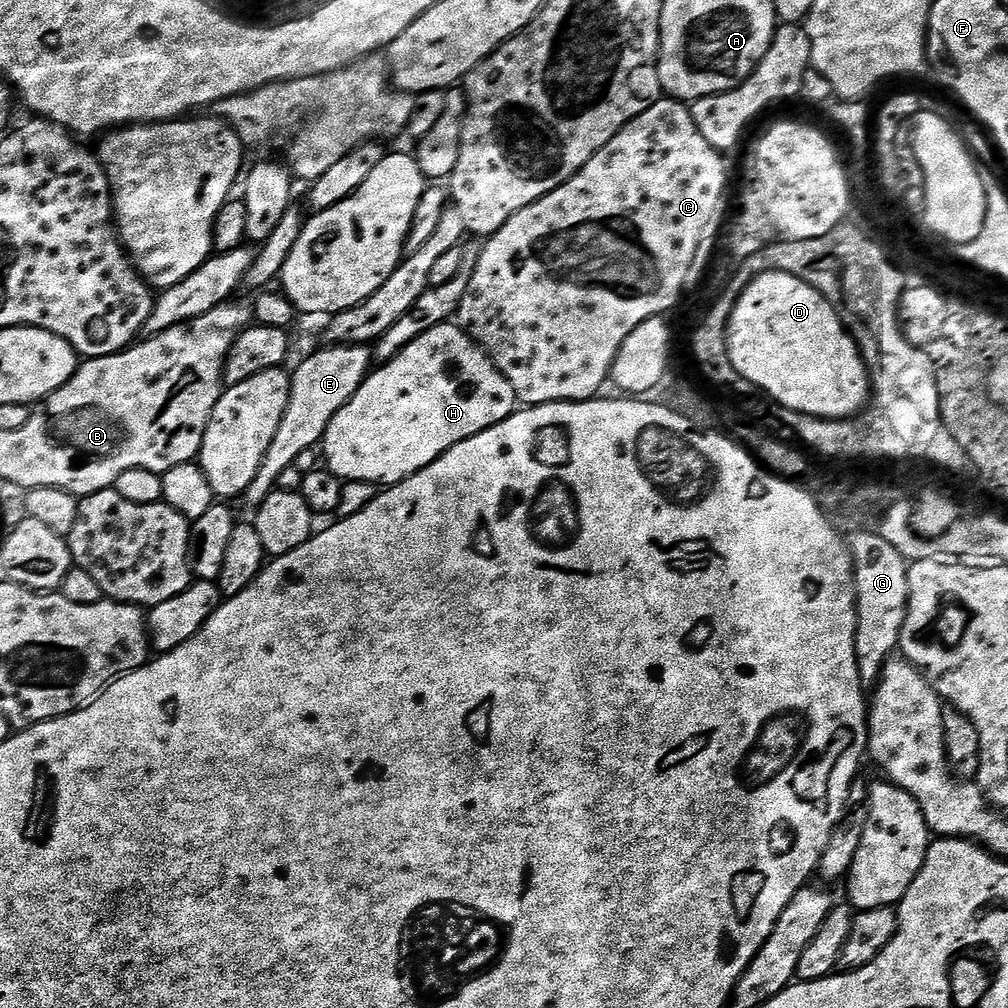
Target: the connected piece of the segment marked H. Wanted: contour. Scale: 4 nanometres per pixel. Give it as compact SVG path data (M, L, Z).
M455 323L438 324L433 329L426 330L420 337L414 338L388 363L381 363L379 367L369 372L360 389L354 394L354 398L350 398L350 402L346 402L346 406L342 406L342 410L338 410L338 414L334 414L334 418L330 418L330 426L322 441L322 456L323 459L324 456L328 459L326 461L328 471L339 476L345 482L361 480L377 486L401 484L406 478L418 474L418 470L430 466L430 462L434 462L442 454L446 454L446 450L458 446L458 442L466 442L466 438L474 438L474 434L482 434L482 430L490 430L490 426L498 426L498 422L502 422L507 416L512 415L517 411L517 408L518 401L514 394L514 386L510 386L508 379L498 371L491 358L484 353L484 349L469 338Z

